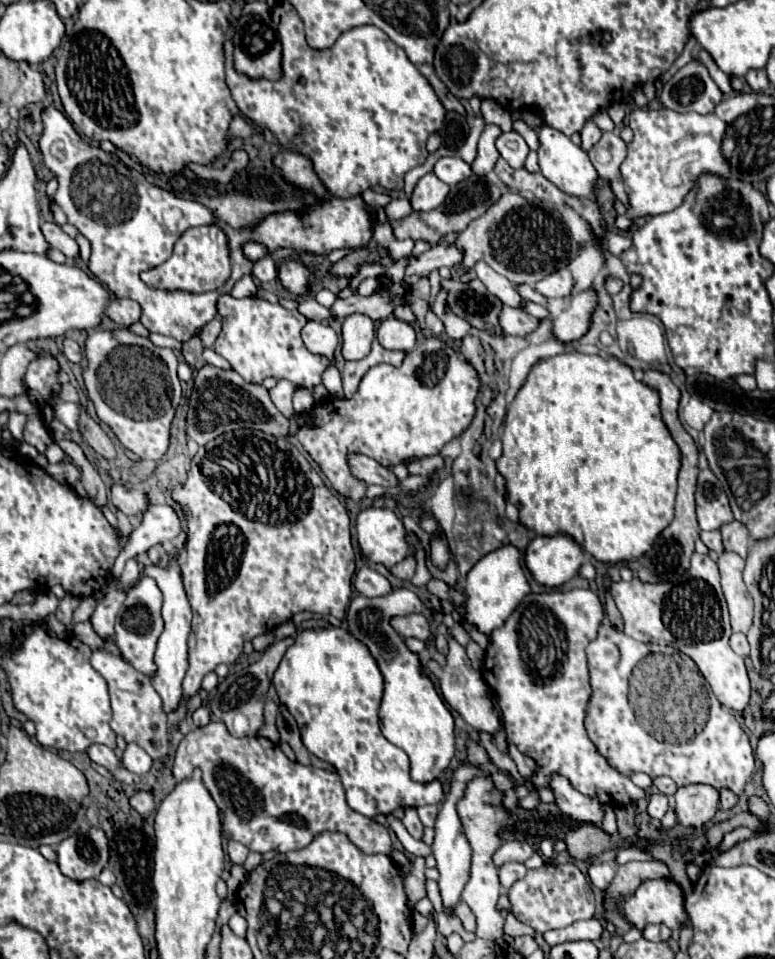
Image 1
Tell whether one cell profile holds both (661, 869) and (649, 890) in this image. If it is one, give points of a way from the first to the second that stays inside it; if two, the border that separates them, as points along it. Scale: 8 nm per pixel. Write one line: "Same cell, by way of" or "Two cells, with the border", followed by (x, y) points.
Two cells, with the border (633, 926), (623, 914), (625, 900), (630, 895), (633, 895), (640, 886), (640, 883), (643, 883), (646, 879), (671, 878)

